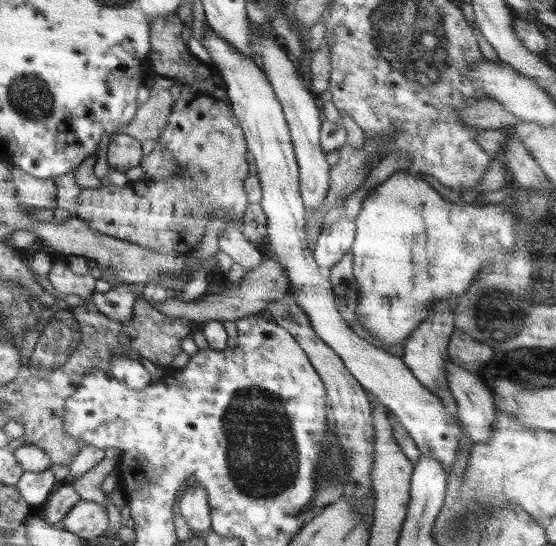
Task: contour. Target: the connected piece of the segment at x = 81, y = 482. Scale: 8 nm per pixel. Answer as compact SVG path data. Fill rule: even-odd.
M108 449L106 457L95 467L92 467L91 471L82 477L76 477L71 485L78 496L84 501L93 501L106 507L107 495L102 491L102 483L113 470L118 468L119 459L120 453L116 452L115 449Z

